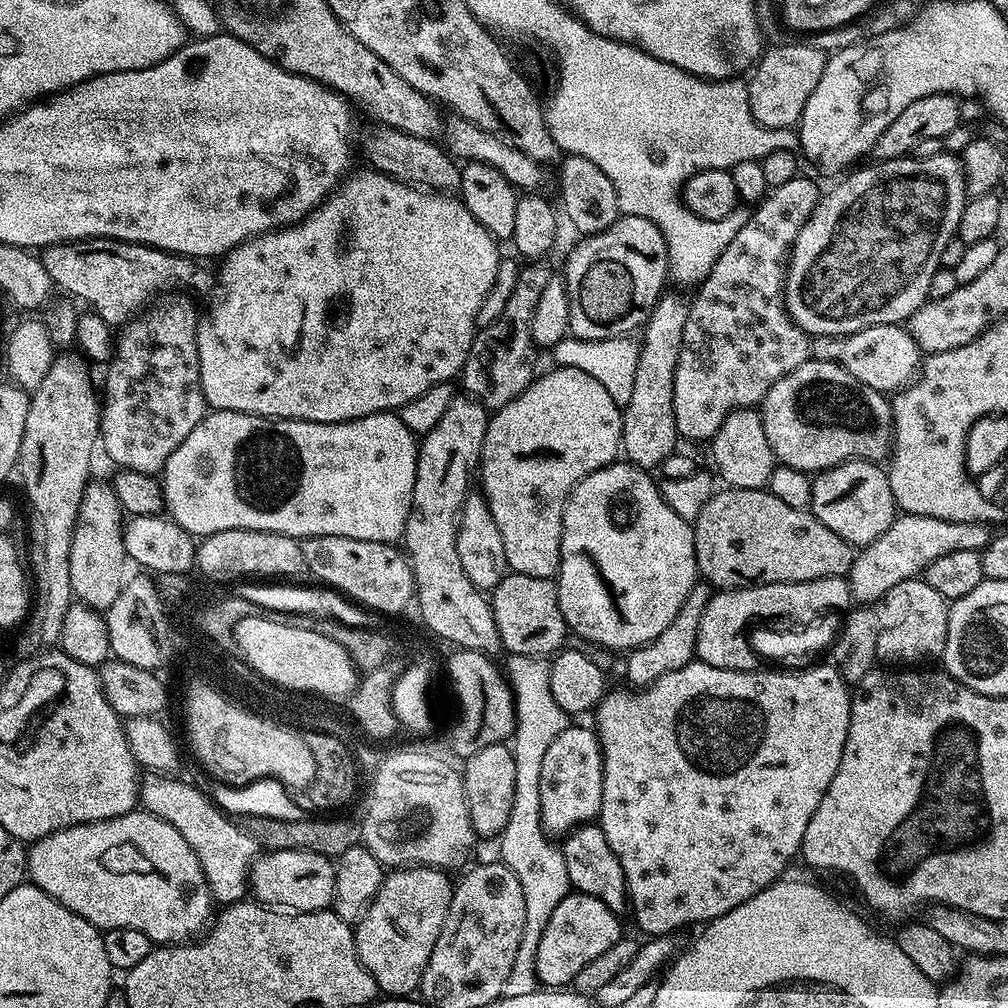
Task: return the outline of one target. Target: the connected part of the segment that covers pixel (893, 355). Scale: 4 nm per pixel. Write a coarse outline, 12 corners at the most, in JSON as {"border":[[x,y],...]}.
{"border":[[879,324],[843,337],[839,363],[864,387],[895,394],[922,353],[907,327]]}

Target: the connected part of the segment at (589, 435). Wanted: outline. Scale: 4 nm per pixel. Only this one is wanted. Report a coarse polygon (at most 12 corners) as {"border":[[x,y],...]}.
{"border":[[552,366],[489,415],[478,484],[512,572],[555,577],[562,514],[624,418]]}

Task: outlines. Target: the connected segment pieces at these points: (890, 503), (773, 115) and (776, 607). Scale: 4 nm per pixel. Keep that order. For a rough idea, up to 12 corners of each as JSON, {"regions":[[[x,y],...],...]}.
{"regions":[[[870,460],[815,473],[810,511],[860,550],[898,515]],[[808,42],[769,47],[748,80],[755,120],[792,128],[827,55]],[[843,576],[726,588],[698,622],[699,663],[734,670],[757,622],[810,623],[852,603]]]}

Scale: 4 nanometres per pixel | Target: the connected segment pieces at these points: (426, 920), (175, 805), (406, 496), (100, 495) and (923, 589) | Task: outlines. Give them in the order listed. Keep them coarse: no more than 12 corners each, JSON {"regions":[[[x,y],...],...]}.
{"regions":[[[389,871],[355,924],[385,997],[419,989],[454,884]],[[145,775],[143,811],[202,866],[217,905],[250,892],[256,840],[207,791]],[[209,411],[162,469],[167,515],[395,545],[418,440]],[[111,483],[84,487],[70,542],[72,595],[106,610],[125,583]],[[925,579],[878,602],[890,666],[941,657],[949,603]]]}

